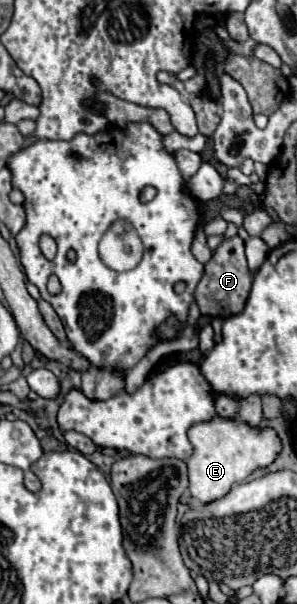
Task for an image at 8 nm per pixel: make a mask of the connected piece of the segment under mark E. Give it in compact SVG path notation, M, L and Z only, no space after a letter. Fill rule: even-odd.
M215 414L215 418L191 426L187 436L193 444L193 454L185 460L189 470L189 492L203 504L225 496L235 482L245 480L257 468L271 466L281 454L281 438L275 428L251 426L241 418L223 418Z

